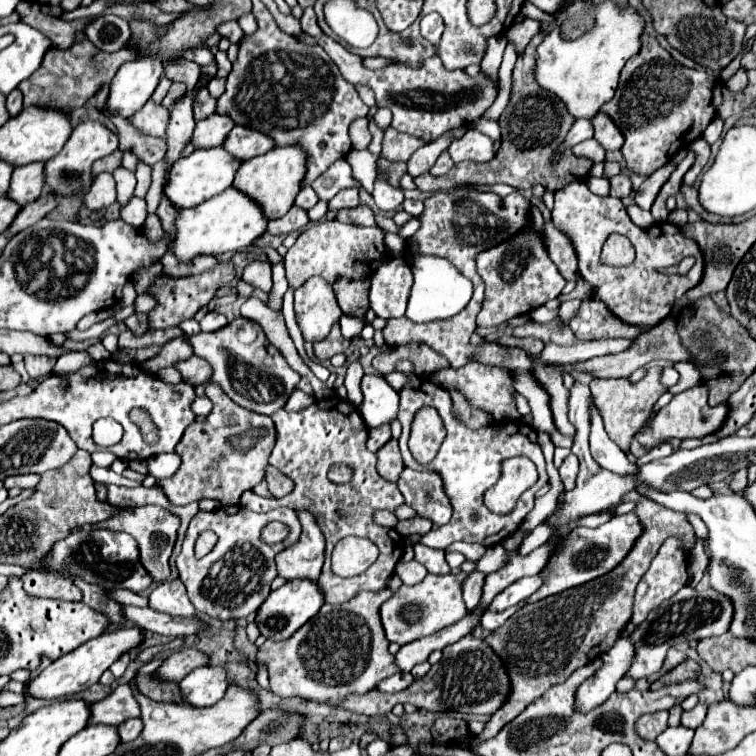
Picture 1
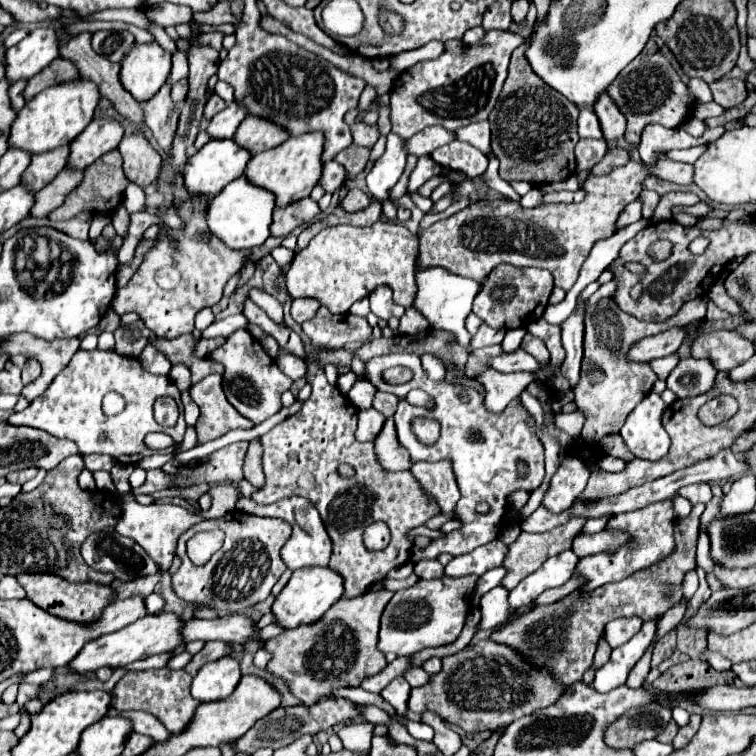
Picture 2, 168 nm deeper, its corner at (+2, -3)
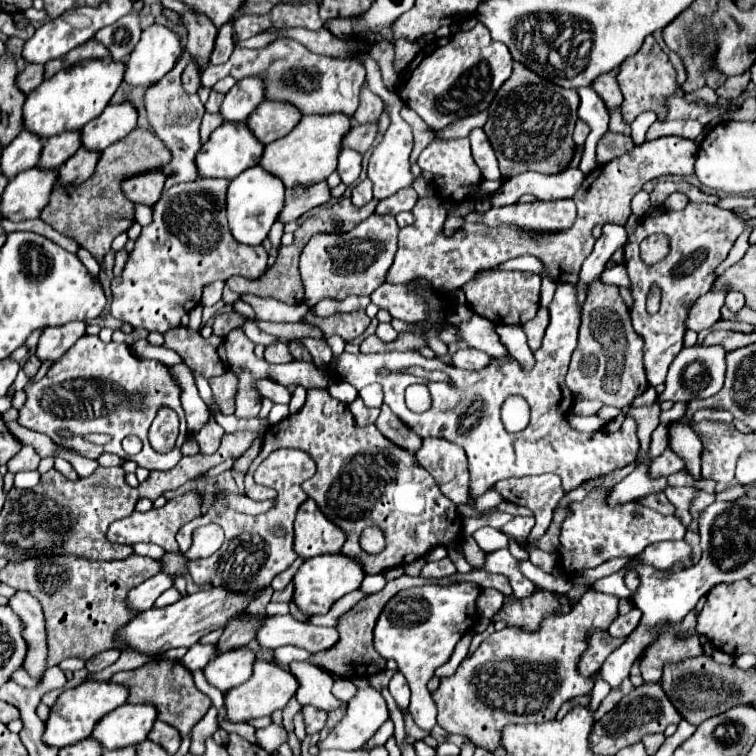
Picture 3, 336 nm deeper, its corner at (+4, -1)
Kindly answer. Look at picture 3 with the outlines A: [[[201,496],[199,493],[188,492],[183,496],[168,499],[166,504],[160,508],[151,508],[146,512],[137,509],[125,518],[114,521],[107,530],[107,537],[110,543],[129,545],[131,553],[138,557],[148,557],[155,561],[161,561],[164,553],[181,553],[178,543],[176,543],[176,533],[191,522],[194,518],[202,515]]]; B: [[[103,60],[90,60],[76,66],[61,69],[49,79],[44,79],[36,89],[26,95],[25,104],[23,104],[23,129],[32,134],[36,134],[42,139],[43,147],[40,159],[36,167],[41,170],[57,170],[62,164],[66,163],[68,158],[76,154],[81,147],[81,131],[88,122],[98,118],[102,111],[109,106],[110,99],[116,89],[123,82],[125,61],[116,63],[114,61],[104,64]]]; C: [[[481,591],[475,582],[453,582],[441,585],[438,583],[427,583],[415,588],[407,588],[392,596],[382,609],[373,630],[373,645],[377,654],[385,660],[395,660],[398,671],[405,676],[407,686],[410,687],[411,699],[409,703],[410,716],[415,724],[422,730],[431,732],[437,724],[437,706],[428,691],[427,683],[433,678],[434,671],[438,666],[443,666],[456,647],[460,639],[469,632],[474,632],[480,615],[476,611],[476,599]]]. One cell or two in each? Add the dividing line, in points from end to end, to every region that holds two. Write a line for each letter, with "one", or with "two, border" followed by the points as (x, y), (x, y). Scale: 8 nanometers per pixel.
A: two, border (129, 545), (136, 542), (152, 542), (156, 543), (165, 552)
B: two, border (80, 131), (74, 130), (58, 133), (43, 141)
C: one

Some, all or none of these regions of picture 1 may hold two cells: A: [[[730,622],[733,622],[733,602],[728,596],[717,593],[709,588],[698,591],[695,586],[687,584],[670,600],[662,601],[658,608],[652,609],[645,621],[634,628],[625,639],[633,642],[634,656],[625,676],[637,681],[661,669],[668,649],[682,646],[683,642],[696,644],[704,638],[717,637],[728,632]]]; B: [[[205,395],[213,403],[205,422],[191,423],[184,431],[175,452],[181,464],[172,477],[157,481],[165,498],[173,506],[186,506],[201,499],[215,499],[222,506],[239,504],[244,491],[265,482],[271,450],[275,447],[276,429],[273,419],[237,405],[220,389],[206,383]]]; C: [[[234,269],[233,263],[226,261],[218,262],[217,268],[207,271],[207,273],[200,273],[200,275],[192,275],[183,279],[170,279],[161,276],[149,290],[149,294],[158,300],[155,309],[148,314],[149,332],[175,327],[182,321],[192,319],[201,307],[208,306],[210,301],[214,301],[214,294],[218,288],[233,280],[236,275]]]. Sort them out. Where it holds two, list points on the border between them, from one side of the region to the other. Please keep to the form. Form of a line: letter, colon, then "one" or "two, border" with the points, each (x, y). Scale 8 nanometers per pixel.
A: one
B: one
C: one

